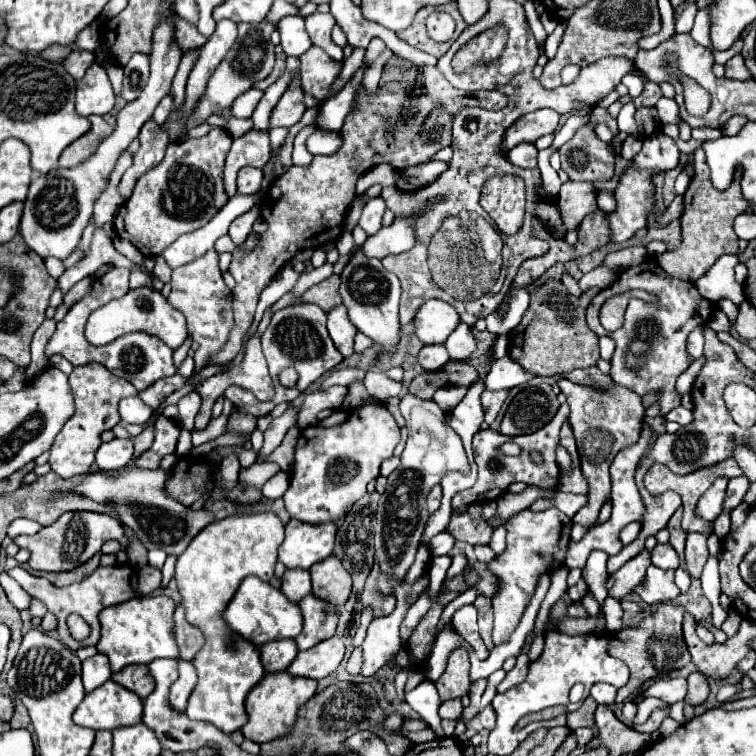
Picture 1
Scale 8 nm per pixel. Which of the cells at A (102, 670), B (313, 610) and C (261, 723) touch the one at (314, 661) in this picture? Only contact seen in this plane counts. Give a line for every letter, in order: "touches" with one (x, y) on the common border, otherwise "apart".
A: apart
B: touches (318, 643)
C: touches (303, 676)

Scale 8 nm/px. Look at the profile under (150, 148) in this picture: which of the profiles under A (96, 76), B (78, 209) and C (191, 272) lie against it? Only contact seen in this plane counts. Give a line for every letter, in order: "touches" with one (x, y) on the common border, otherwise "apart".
A: apart
B: touches (142, 126)
C: apart

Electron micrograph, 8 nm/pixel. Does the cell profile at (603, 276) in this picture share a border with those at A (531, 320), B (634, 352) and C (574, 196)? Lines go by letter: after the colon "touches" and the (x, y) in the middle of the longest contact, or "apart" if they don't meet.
A: touches (592, 287)
B: touches (612, 284)
C: apart

